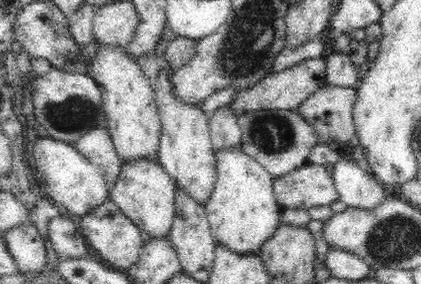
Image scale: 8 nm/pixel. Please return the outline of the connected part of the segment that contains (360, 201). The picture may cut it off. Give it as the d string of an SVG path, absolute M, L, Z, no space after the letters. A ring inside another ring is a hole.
M339 159L333 165L331 176L340 200L348 208L371 211L387 201L387 188L378 184L357 162Z

